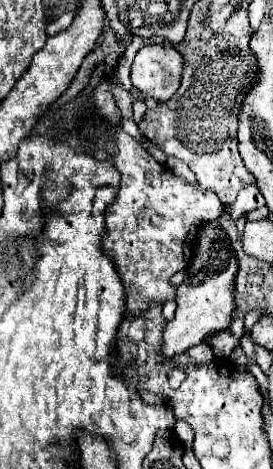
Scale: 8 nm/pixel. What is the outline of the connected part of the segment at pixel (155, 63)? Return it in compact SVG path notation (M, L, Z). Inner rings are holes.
M150 45L150 47L142 47L132 63L132 85L140 95L152 97L154 101L168 101L170 97L174 97L174 93L180 87L180 79L182 79L182 71L184 71L184 59L180 59L180 53L174 47L164 47L164 45Z

